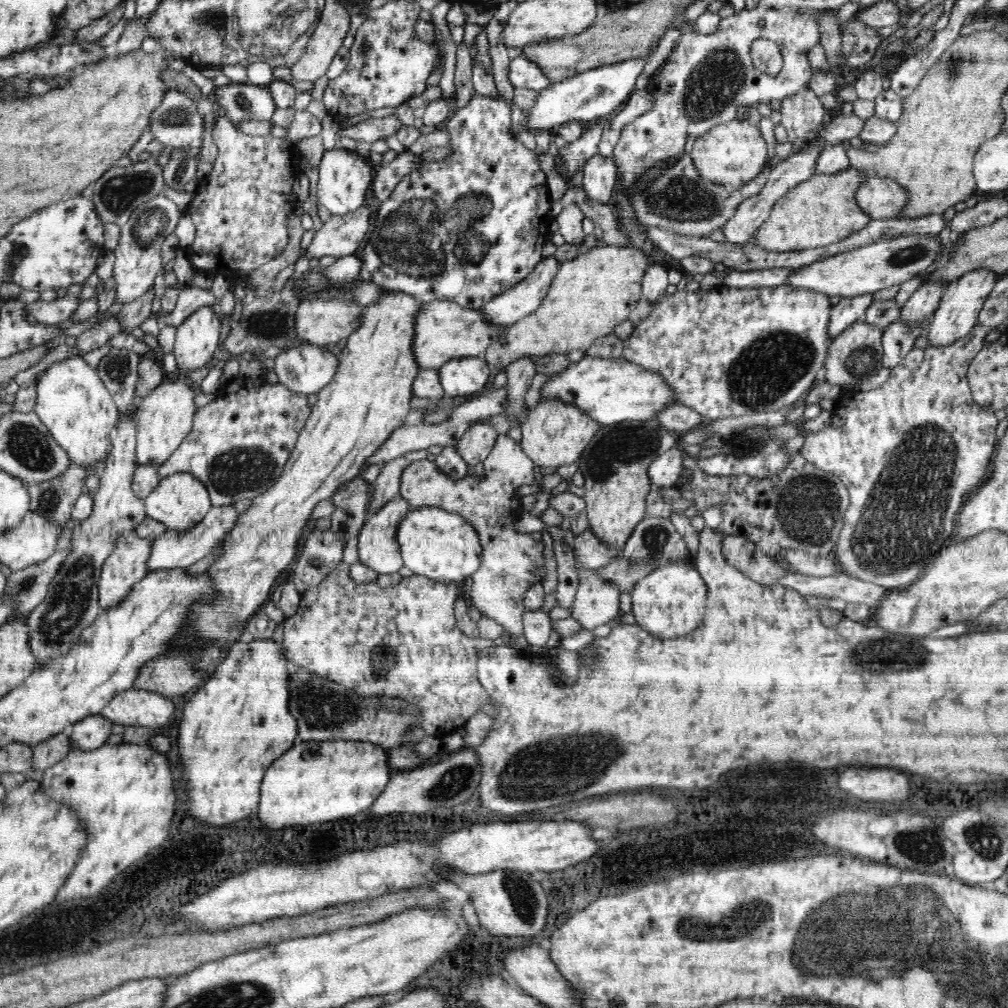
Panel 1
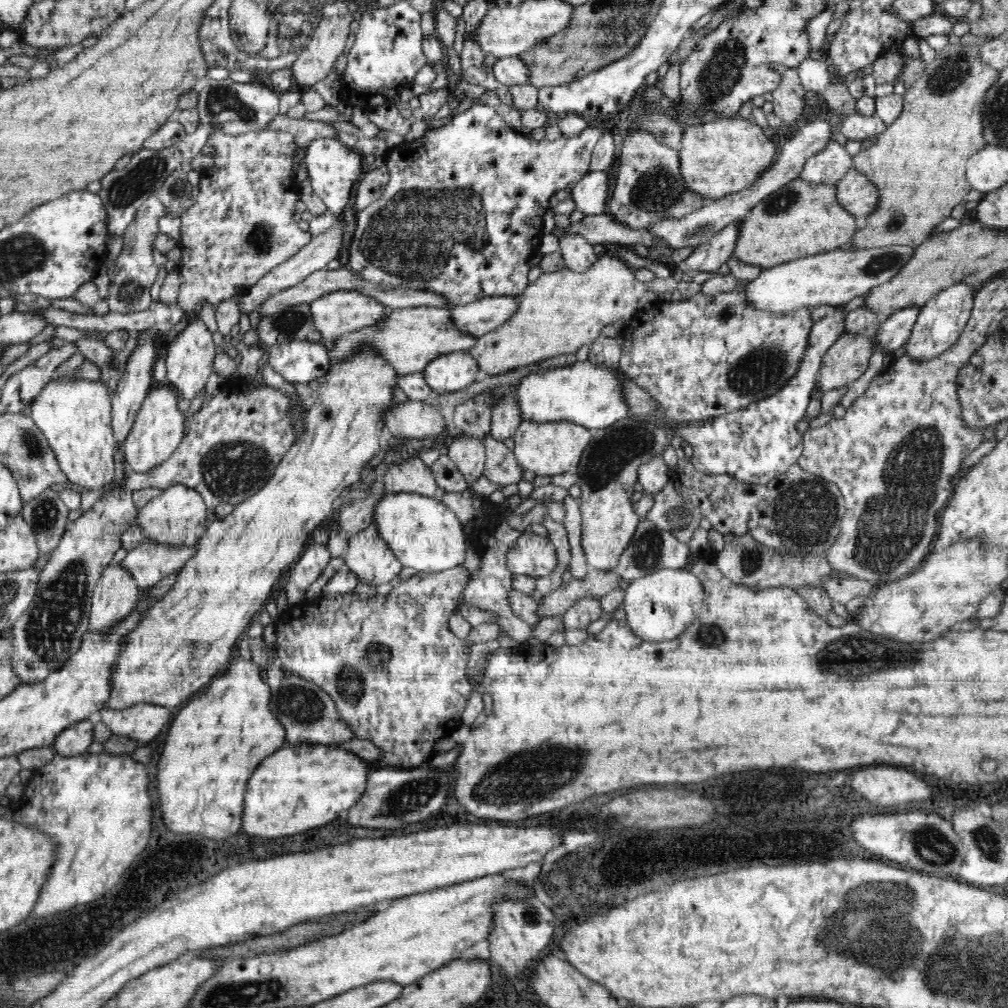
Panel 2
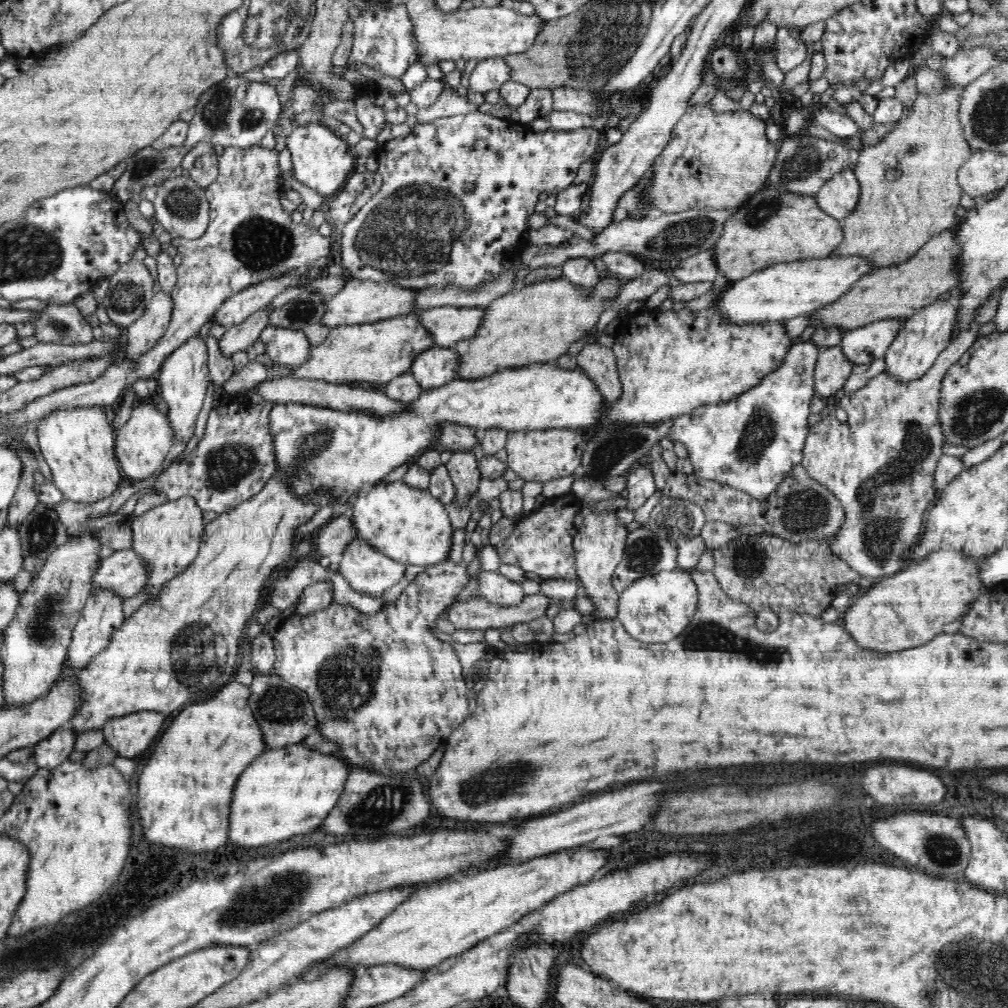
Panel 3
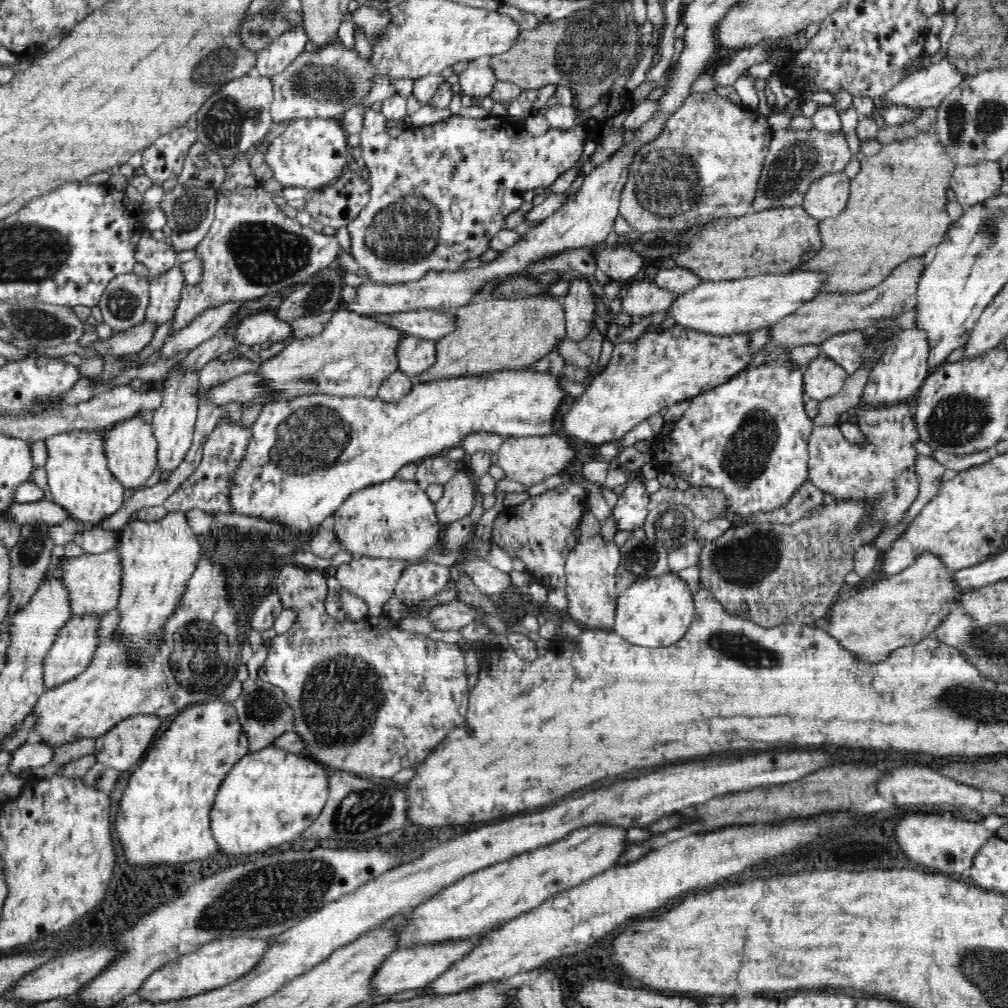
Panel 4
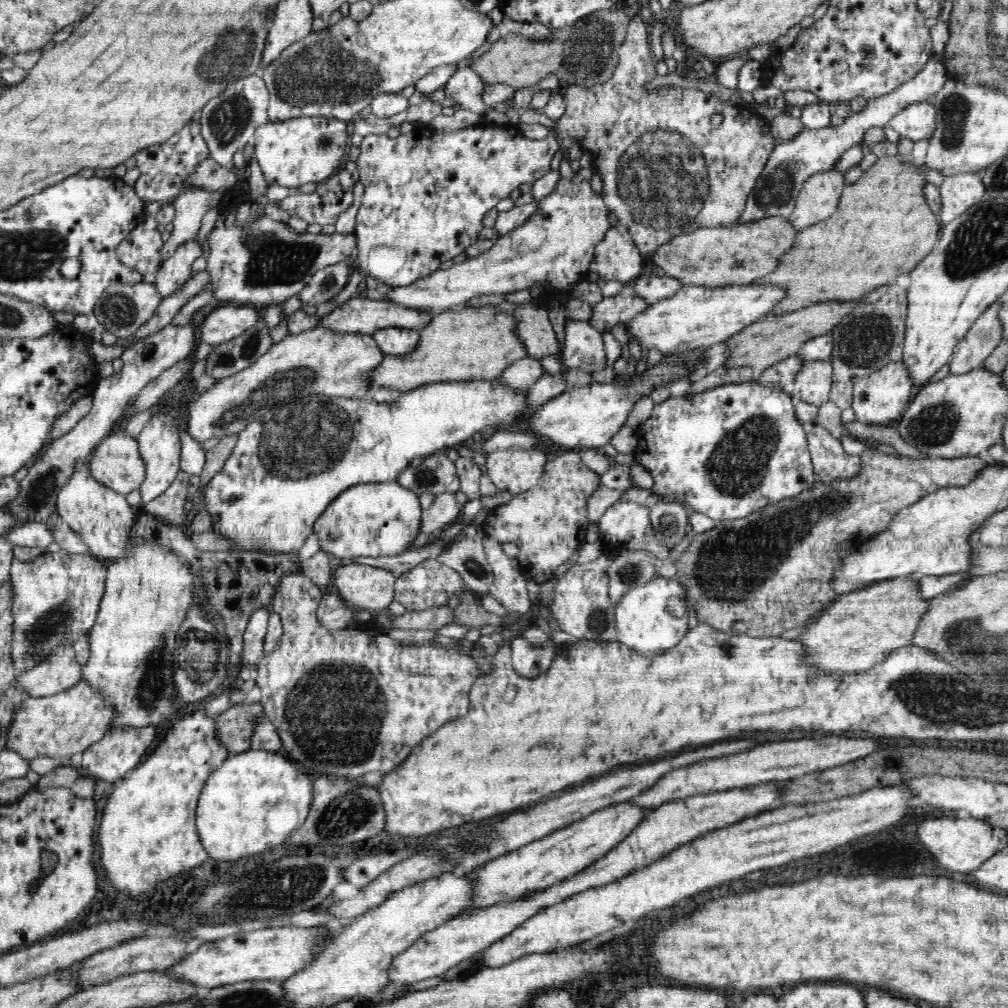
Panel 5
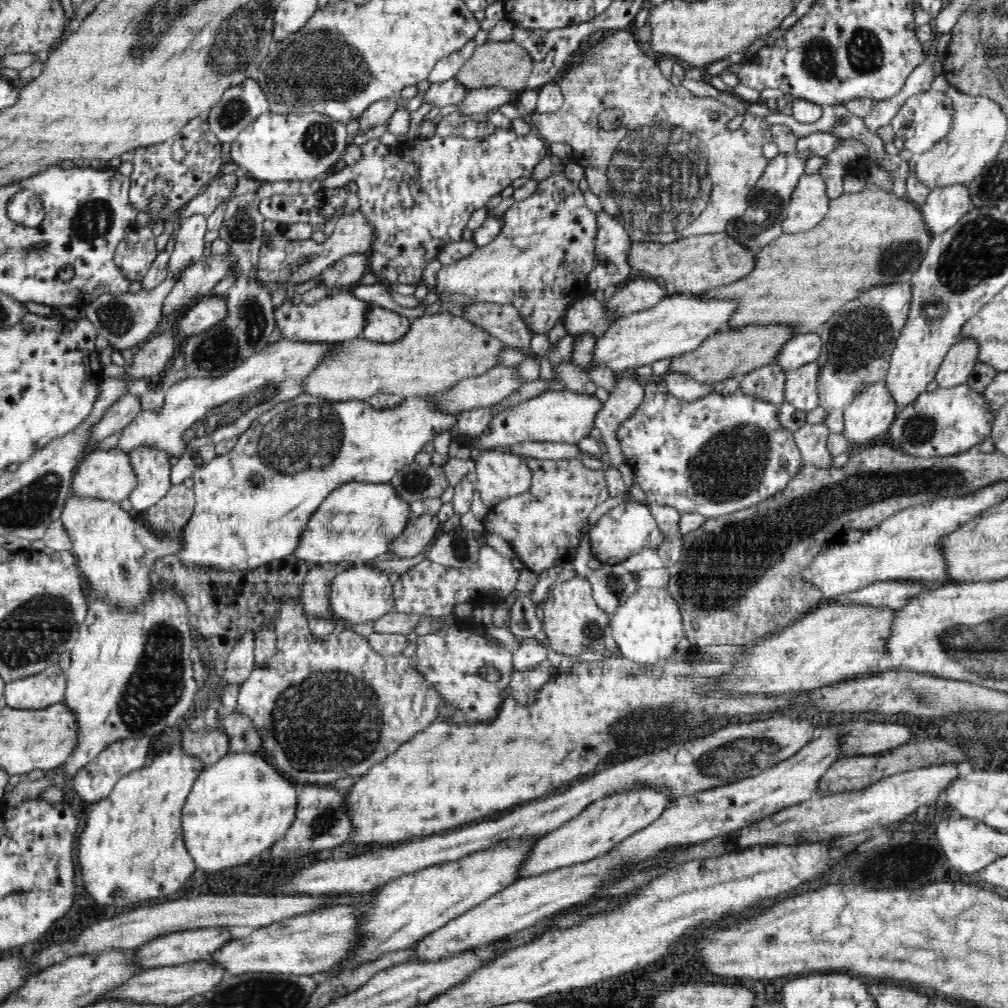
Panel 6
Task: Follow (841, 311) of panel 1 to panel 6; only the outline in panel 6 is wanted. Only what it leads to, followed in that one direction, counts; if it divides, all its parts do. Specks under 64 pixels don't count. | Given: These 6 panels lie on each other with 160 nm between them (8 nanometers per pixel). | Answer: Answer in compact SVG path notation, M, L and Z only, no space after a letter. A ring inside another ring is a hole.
M644 381L644 398L636 412L632 412L632 416L622 422L622 426L616 430L615 435L621 451L623 452L627 464L633 471L638 486L642 488L647 496L647 503L656 503L660 506L669 506L679 510L681 513L701 514L705 518L714 518L717 516L732 514L733 512L750 508L759 502L765 501L773 497L779 490L786 488L791 478L798 472L802 464L802 455L793 439L793 432L784 428L779 422L780 407L774 406L771 402L766 402L760 398L746 396L741 392L735 394L721 395L715 390L710 394L706 394L704 398L695 400L694 402L686 402L678 400L669 393L664 382Z

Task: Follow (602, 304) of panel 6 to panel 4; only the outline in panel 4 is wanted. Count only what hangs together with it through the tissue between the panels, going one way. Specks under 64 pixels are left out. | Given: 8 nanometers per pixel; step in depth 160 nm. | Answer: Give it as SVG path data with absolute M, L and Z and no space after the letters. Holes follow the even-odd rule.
M634 282L622 297L622 315L648 319L651 315L667 310L678 300L678 294L658 287L654 282Z

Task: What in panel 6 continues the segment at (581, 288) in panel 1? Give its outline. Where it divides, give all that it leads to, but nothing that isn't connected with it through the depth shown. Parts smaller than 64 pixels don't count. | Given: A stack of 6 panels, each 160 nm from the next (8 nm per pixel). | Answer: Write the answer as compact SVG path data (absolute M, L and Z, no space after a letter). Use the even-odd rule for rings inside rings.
M447 312L430 316L423 315L411 320L409 331L398 342L379 344L360 337L340 343L338 352L334 352L332 356L326 356L318 367L306 375L301 382L301 388L303 388L304 395L322 397L332 402L366 401L372 395L386 392L402 399L414 398L414 396L433 396L447 391L457 382L480 376L498 365L500 352L504 346L506 344L498 338L476 327L474 323L466 321L462 316L450 315Z

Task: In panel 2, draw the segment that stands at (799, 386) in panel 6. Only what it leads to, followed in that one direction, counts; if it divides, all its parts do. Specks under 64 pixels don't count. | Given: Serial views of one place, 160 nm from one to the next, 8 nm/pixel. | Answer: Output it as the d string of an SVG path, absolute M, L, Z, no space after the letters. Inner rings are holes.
M842 334L822 358L818 384L825 393L834 388L848 388L858 380L874 350L874 342L861 334Z

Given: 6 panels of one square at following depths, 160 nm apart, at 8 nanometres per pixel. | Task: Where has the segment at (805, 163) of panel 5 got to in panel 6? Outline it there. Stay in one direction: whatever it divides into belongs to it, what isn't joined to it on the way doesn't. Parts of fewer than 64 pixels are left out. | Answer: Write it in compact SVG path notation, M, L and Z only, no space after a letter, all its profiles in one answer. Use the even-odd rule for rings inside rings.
M797 151L790 154L779 152L777 156L770 159L766 170L748 193L744 214L728 221L726 234L754 253L772 242L774 238L778 238L783 233L782 221L786 218L793 190L796 188L799 178L804 174L805 162L809 158L808 154Z

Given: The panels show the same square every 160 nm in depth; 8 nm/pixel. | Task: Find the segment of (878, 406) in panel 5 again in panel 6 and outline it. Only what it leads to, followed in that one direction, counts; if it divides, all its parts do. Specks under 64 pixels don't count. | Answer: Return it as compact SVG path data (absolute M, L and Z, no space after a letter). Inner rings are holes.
M884 380L864 386L843 413L841 434L848 440L851 450L887 432L897 418L896 409Z

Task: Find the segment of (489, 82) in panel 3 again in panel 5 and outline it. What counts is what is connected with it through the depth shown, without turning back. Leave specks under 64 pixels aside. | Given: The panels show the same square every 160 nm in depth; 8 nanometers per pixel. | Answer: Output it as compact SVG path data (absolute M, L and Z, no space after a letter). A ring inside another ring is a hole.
M459 65L445 86L445 96L461 104L462 108L468 108L481 116L488 112L482 100L486 83L469 66Z

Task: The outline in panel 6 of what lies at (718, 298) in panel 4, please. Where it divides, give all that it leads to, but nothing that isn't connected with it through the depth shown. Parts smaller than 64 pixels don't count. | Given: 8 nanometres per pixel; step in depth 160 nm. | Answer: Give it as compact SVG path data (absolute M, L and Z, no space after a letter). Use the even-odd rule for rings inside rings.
M676 294L660 300L653 308L642 310L616 320L596 339L592 352L595 366L605 366L616 372L640 368L653 362L680 357L702 346L708 337L725 330L738 302L722 299L700 299L697 294Z

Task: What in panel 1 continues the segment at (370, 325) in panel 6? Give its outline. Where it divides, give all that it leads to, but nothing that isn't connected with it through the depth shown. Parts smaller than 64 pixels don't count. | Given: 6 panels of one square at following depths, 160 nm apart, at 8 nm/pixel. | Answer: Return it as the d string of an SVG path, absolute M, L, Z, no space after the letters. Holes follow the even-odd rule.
M463 357L448 361L438 368L445 393L455 397L486 390L490 376L488 366L489 364L482 357Z

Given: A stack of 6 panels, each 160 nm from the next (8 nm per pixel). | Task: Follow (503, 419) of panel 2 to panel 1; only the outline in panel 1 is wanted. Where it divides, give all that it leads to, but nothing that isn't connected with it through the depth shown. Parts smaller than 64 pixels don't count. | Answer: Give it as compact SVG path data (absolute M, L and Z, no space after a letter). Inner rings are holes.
M530 357L520 358L511 362L505 369L507 377L504 384L507 394L507 407L504 407L503 414L508 417L516 417L527 409L526 394L532 386L532 378L536 376L536 359Z

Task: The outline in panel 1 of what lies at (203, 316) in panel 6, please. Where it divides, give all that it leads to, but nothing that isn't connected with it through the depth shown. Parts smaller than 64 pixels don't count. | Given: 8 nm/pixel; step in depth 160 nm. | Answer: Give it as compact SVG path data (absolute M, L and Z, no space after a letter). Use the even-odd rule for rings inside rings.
M307 344L278 354L272 369L287 389L307 396L330 384L338 364L338 358L326 348Z

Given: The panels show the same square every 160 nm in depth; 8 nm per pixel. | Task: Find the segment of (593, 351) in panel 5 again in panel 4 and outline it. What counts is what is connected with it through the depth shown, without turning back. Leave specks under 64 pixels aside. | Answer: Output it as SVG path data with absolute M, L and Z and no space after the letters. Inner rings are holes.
M574 280L566 298L564 298L564 313L566 313L566 337L580 342L588 336L596 313L594 299L596 294L590 289L589 280Z

